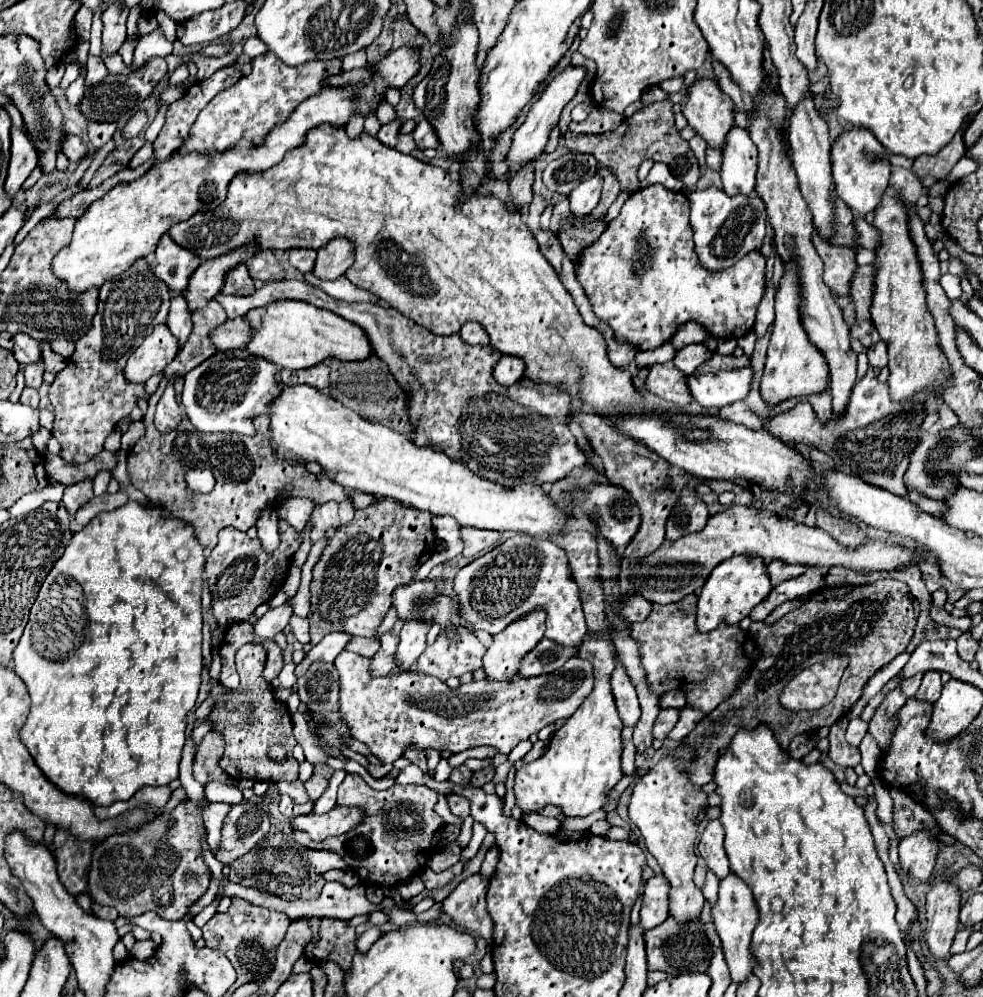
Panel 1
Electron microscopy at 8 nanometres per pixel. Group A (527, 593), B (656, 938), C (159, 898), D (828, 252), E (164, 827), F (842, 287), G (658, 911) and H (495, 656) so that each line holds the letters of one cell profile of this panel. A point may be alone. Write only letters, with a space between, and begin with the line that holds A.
A
B
C E
D F
G
H

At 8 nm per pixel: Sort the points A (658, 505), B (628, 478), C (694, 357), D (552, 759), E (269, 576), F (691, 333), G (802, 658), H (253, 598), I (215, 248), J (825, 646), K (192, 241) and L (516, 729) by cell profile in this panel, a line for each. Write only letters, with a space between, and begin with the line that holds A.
A B
C
D
E H
F
G J
I K
L

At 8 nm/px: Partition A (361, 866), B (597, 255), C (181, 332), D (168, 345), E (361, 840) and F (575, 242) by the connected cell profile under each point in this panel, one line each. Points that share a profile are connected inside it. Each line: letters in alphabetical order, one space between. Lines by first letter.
A E
B
C
D
F

